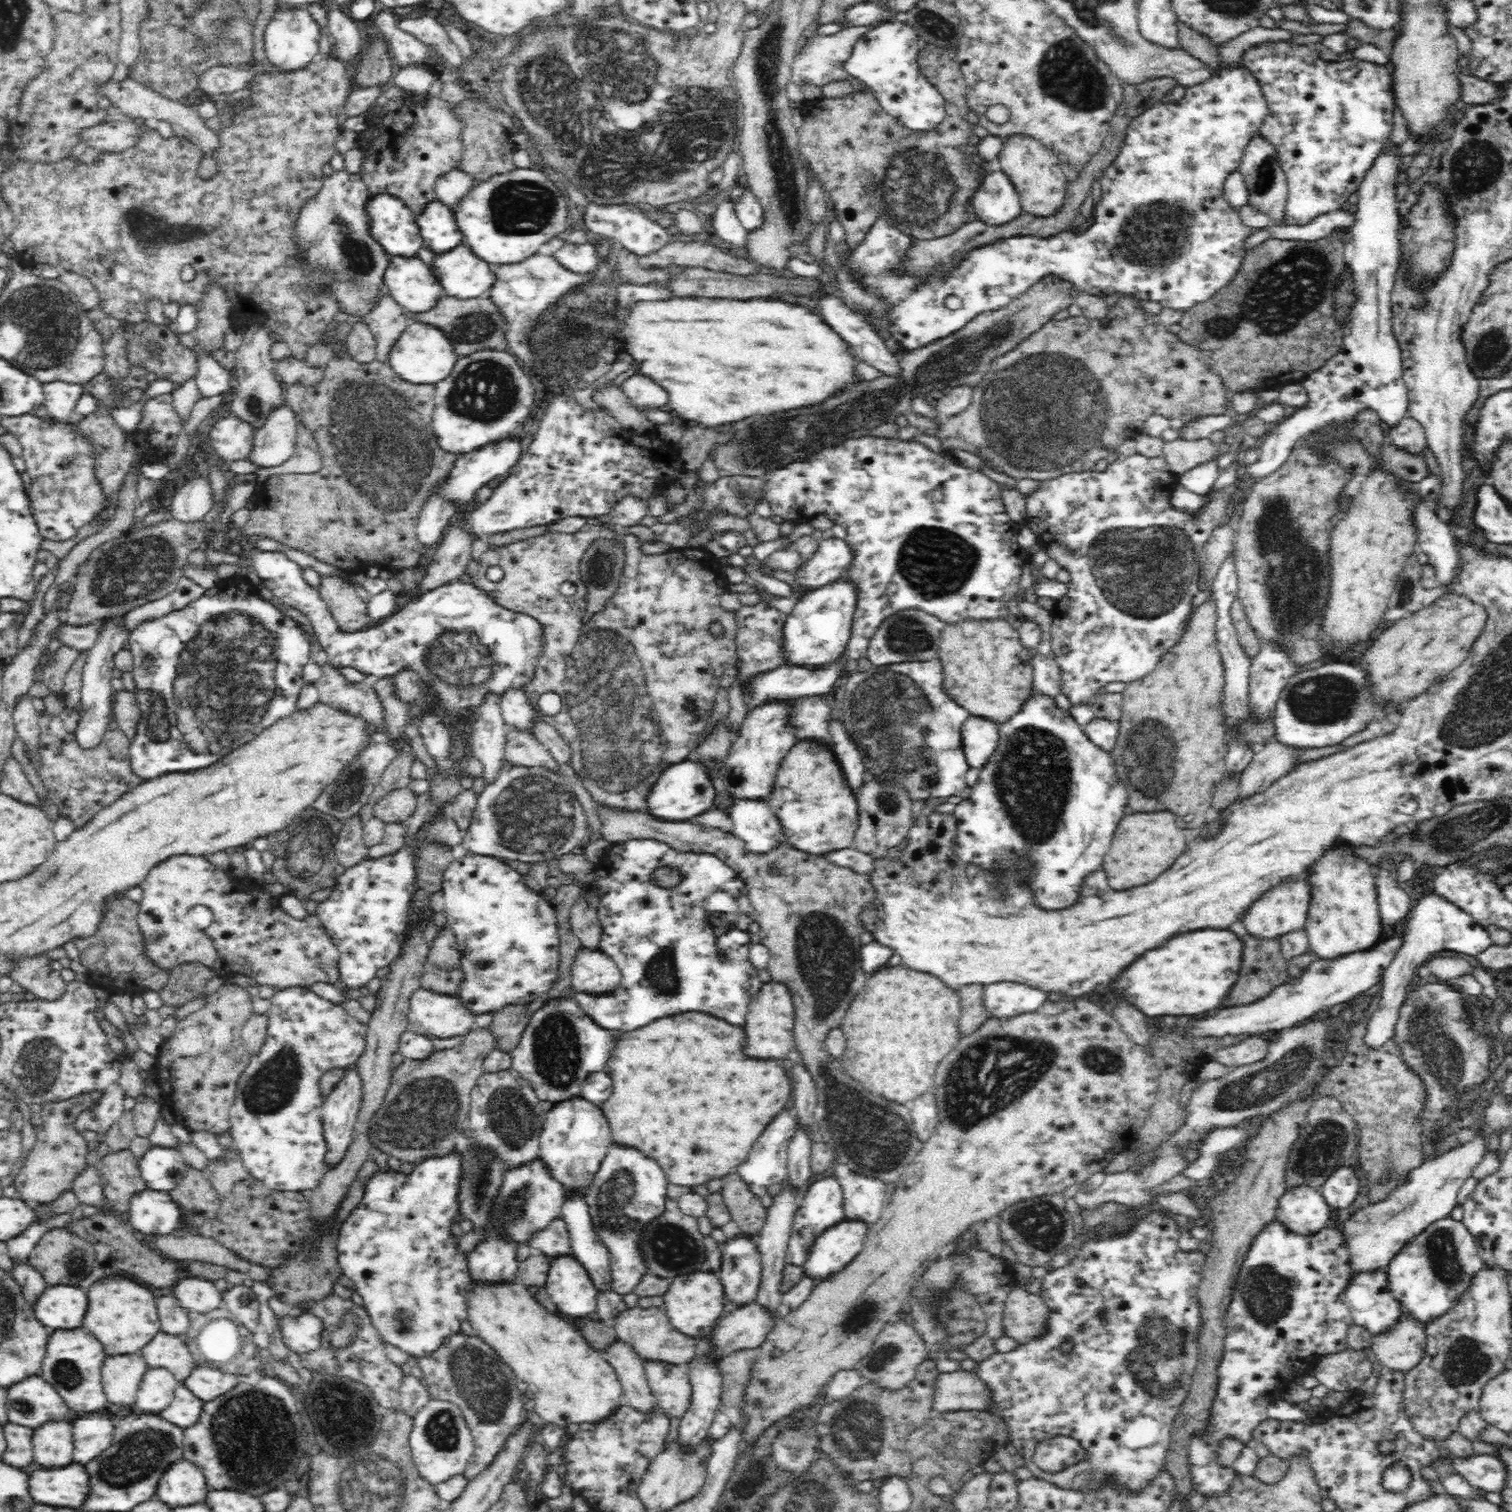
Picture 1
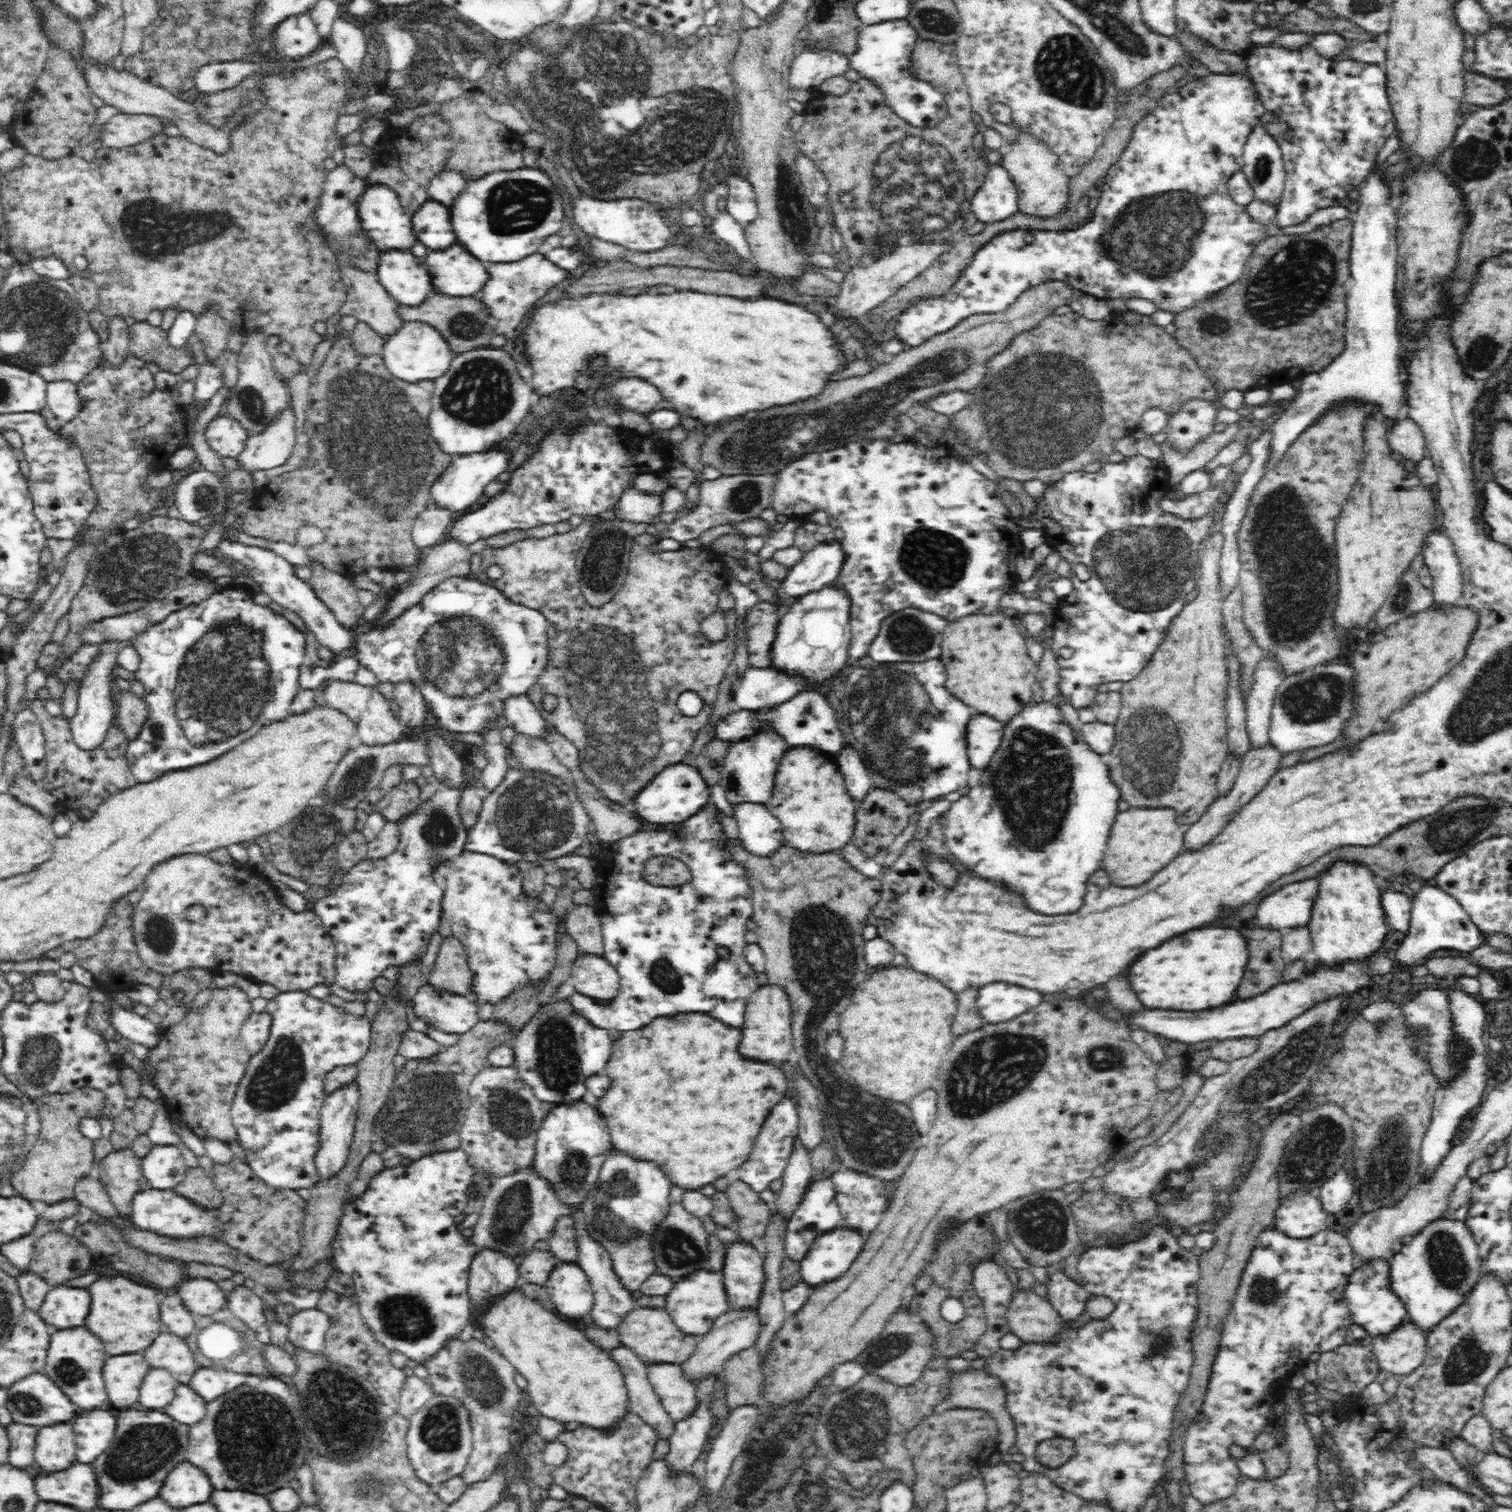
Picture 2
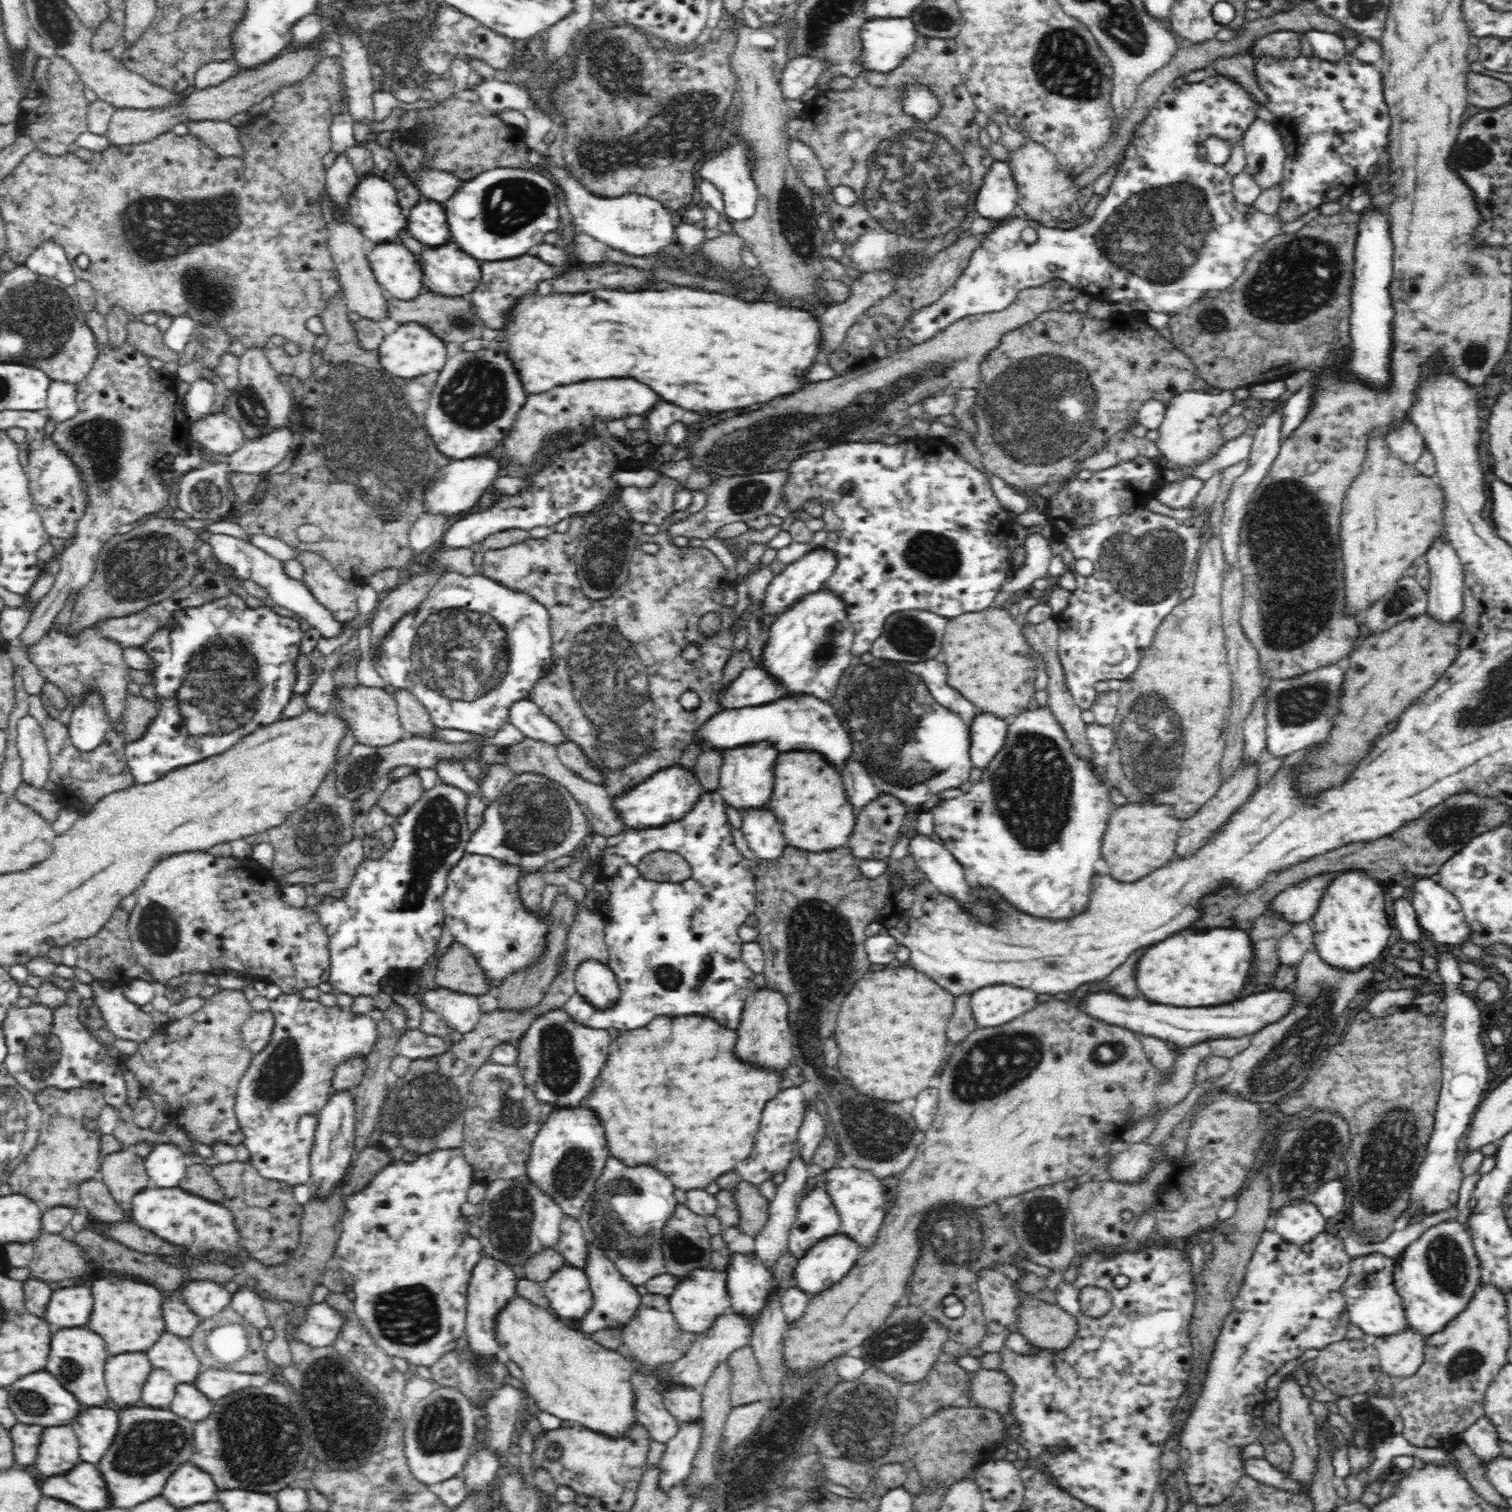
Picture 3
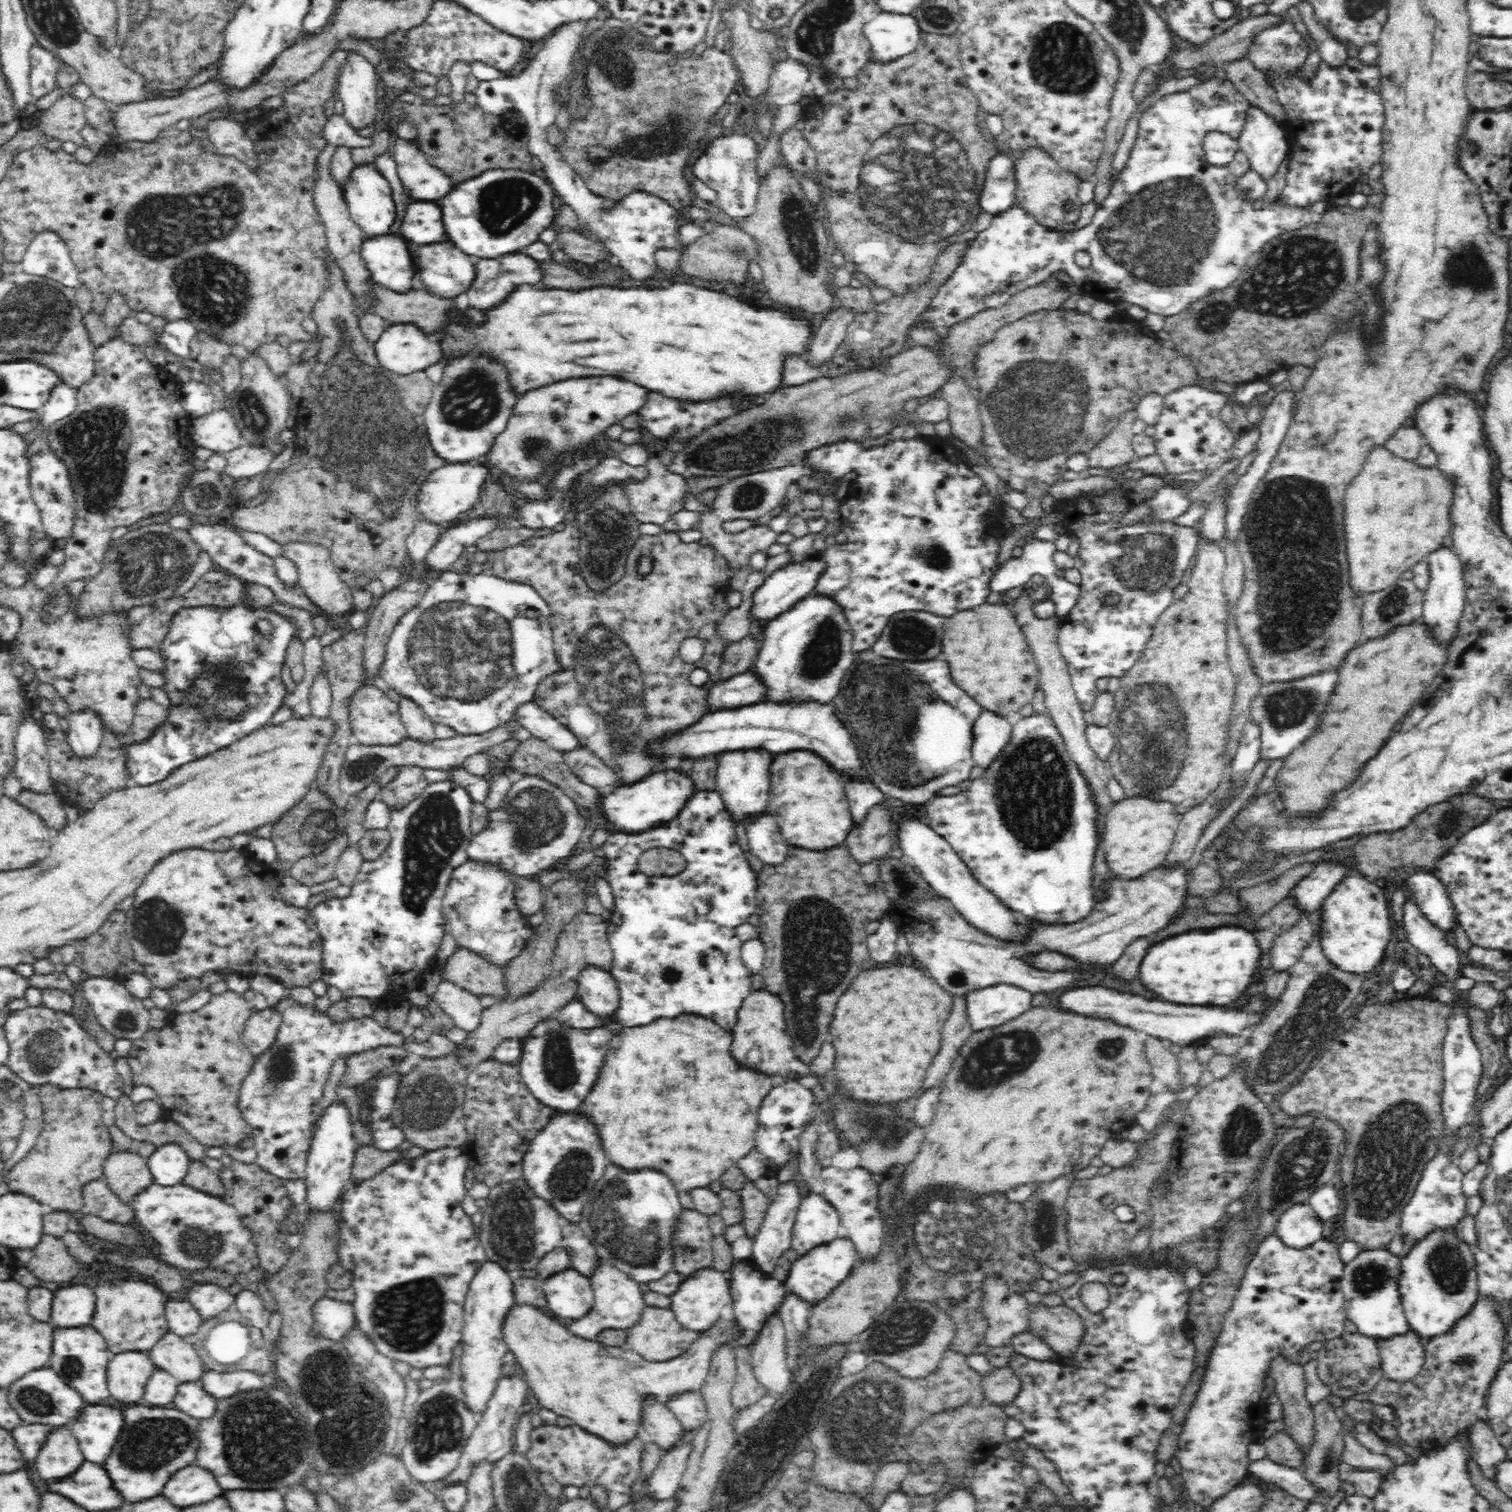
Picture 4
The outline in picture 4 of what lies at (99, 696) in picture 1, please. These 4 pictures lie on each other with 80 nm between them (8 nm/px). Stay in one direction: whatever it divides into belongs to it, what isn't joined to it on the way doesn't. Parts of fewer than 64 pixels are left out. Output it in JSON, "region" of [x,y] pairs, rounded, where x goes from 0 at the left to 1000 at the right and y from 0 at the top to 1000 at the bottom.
{"region":[[[54,470],[47,472],[45,476],[44,491],[49,501],[54,503],[62,501],[69,485],[65,474],[60,470]]]}

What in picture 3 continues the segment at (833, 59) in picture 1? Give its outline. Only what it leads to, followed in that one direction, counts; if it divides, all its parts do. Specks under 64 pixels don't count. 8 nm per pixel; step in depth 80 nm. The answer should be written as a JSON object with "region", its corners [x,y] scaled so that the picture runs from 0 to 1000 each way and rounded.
{"region":[[[528,37],[521,39],[513,53],[519,67],[529,66],[534,58],[538,58],[542,45],[544,45],[544,41],[537,38]]]}

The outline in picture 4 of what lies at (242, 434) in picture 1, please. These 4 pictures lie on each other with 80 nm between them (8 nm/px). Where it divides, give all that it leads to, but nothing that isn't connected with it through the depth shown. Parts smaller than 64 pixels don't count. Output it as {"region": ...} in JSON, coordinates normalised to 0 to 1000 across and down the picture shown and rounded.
{"region":[[[151,271],[140,271],[138,274],[129,276],[126,284],[126,290],[130,295],[143,300],[150,300],[159,296],[161,290]]]}

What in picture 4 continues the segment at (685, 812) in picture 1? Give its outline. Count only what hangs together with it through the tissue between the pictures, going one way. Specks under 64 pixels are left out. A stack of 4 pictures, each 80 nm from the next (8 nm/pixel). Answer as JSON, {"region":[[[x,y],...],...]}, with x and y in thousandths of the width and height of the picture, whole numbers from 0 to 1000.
{"region":[[[433,509],[423,517],[417,519],[410,519],[403,525],[396,524],[394,534],[400,544],[399,547],[410,552],[422,552],[445,542],[450,537],[458,522],[456,515],[452,514],[451,511],[445,509]]]}

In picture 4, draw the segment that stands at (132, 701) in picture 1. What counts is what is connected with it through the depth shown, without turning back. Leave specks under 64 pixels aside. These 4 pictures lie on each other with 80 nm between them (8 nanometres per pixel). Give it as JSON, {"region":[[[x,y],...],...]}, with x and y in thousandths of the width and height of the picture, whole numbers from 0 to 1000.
{"region":[[[94,462],[89,470],[89,480],[87,483],[87,491],[98,489],[108,478],[112,478],[114,472],[102,462]]]}

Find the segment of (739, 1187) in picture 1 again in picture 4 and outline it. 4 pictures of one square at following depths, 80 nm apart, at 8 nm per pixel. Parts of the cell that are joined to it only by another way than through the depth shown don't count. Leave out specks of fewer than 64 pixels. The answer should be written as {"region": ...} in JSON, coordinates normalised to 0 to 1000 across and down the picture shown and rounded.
{"region":[[[497,782],[493,782],[488,789],[490,791],[492,800],[491,810],[493,815],[499,819],[503,815],[511,791],[505,790]]]}

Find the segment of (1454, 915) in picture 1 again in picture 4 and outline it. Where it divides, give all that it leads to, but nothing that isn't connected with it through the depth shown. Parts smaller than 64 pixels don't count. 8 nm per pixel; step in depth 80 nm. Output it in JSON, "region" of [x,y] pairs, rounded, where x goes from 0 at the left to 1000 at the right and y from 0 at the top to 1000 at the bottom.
{"region":[[[938,575],[929,583],[930,589],[935,591],[936,597],[942,605],[957,616],[960,614],[962,604],[956,588],[948,575]]]}

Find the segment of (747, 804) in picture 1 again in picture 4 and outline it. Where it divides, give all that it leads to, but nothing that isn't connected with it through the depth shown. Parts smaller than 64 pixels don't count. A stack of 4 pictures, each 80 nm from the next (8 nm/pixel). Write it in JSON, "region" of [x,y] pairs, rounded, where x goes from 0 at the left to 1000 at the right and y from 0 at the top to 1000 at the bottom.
{"region":[[[503,540],[493,546],[496,565],[507,573],[519,573],[522,560],[517,556],[511,540]]]}

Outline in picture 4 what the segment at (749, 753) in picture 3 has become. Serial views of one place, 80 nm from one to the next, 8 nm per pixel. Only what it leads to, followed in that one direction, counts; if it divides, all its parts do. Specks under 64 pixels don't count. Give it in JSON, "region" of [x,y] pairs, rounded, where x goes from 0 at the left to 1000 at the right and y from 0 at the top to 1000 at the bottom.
{"region":[[[506,496],[482,497],[474,501],[474,524],[476,526],[484,544],[491,545],[493,547],[495,544],[507,539],[505,537],[509,530],[509,501],[511,499]]]}

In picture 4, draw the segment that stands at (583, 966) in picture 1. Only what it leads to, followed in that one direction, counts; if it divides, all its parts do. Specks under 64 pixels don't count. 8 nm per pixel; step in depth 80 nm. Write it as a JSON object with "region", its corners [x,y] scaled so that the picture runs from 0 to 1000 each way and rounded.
{"region":[[[388,640],[384,646],[382,661],[397,675],[397,677],[406,673],[410,667],[410,657],[406,646],[396,640]]]}

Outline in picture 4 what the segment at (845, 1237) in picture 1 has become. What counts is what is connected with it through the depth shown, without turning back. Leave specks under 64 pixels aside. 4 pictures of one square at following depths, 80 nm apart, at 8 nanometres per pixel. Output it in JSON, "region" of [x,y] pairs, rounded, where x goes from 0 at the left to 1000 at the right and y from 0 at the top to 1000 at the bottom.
{"region":[[[553,819],[548,823],[540,824],[531,830],[529,829],[521,839],[521,845],[517,848],[521,856],[540,864],[547,860],[548,857],[562,844],[565,836],[566,827],[562,819]]]}

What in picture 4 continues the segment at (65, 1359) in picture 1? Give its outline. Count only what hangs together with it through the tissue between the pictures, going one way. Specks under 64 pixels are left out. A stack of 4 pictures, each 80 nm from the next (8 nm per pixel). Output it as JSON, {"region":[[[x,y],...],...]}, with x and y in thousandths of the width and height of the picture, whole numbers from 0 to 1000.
{"region":[[[37,878],[36,881],[36,894],[33,902],[46,917],[50,918],[57,927],[67,927],[73,923],[70,914],[70,903],[74,899],[74,894],[71,893],[67,882],[62,878]]]}

